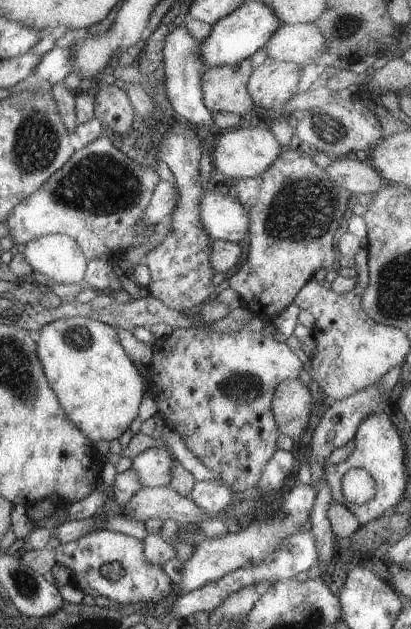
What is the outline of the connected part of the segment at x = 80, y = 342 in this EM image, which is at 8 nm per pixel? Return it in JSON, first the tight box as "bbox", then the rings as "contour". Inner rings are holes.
{"bbox":[36,317,150,444],"contour":[[[68,317],[65,319],[55,320],[54,322],[44,325],[36,333],[37,341],[37,355],[40,359],[41,365],[43,366],[43,371],[45,372],[48,384],[52,387],[52,390],[56,393],[60,404],[63,406],[64,412],[67,417],[95,444],[100,442],[100,440],[107,440],[108,442],[114,439],[119,439],[128,427],[132,424],[132,421],[138,416],[138,408],[140,408],[140,402],[142,402],[142,396],[150,388],[148,387],[146,380],[142,377],[136,366],[134,366],[133,361],[128,357],[128,354],[124,351],[115,328],[112,326],[104,324],[103,322],[89,319],[88,317]]]}

